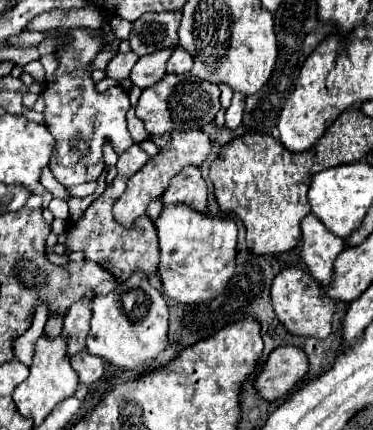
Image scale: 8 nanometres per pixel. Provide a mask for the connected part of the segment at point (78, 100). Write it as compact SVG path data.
M69 29L69 31L47 31L45 35L49 33L71 37L71 43L57 53L59 69L55 73L55 83L45 87L43 99L47 105L45 107L47 129L57 141L49 169L59 183L63 183L65 187L73 187L99 179L99 175L105 169L103 161L105 143L111 143L117 155L123 155L129 149L129 145L133 145L125 121L125 115L131 109L131 105L127 91L123 91L121 87L109 87L105 93L95 91L87 67L101 51L103 41L97 35L93 35L93 31Z

